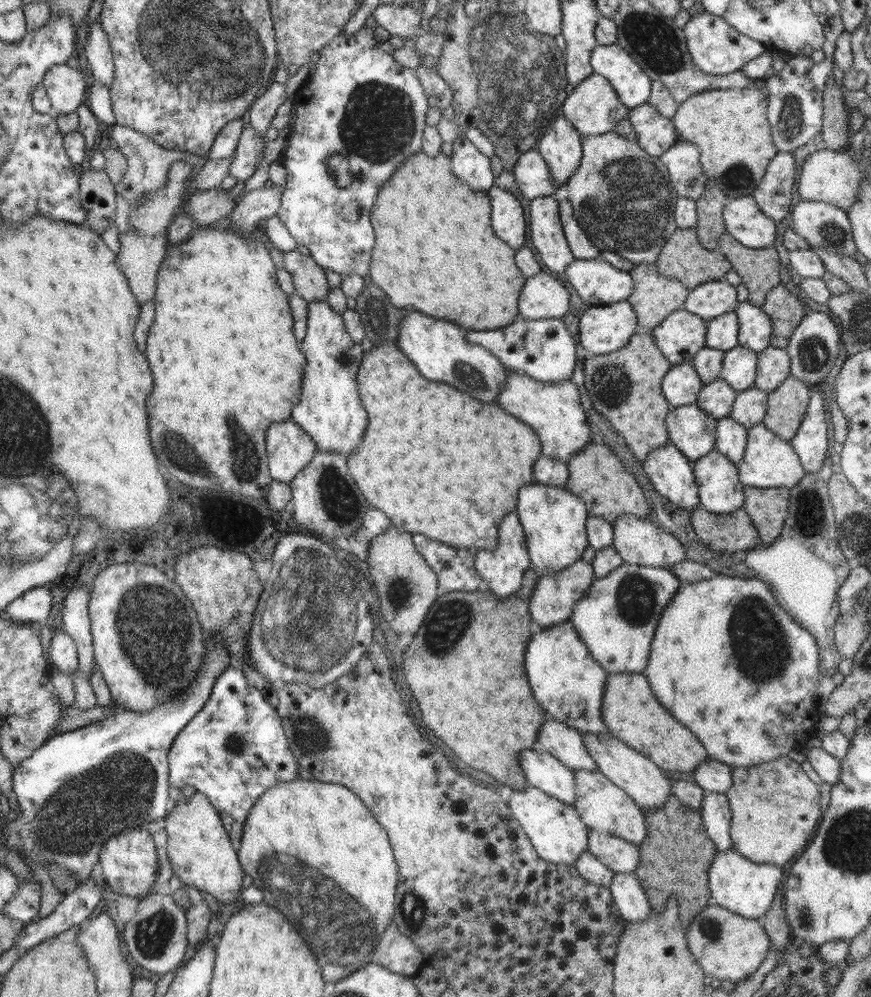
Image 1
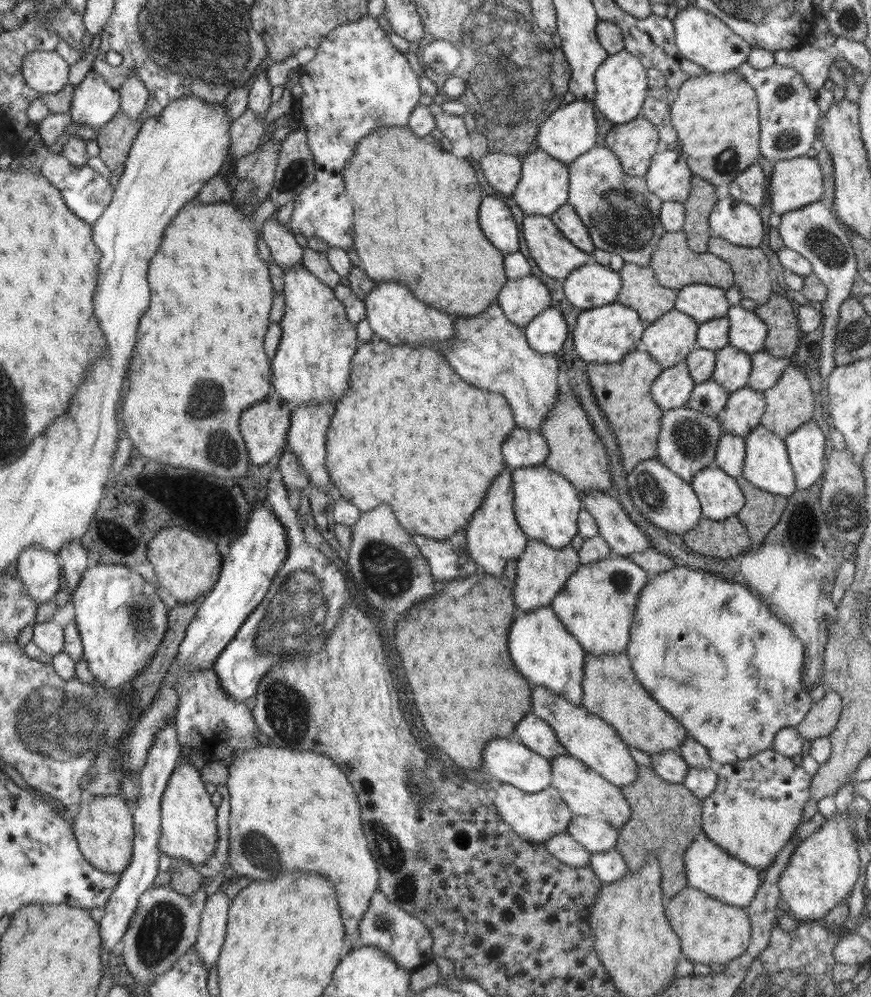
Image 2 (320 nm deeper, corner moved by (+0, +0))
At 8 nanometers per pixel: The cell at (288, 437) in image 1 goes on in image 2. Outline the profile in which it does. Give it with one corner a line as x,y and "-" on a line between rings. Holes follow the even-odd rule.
276,394
268,395
262,402
254,403
242,411
239,418
239,429
247,448
248,458
253,465
270,464
270,460
278,454
279,448
284,447
284,450
288,450
286,437
290,428
292,411
292,406
286,400
278,398

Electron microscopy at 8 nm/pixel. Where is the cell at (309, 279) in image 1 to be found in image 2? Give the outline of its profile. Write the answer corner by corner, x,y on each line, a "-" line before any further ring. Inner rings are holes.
267,218
262,226
262,238
270,249
273,261
282,269
301,265
303,248
290,230
282,228
277,220

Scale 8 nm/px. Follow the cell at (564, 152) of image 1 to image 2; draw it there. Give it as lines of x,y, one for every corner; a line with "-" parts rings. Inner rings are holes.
541,148
533,149
522,157
522,176
511,194
514,202
523,210
523,214
541,214
550,216
563,204
567,203
569,197
569,170
568,166
550,157

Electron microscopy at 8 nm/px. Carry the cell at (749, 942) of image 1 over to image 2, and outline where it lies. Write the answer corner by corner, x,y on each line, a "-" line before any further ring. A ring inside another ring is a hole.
686,885
674,896
664,898
663,903
665,916
680,937
682,956
692,963
728,964
746,952
751,941
751,926
742,907
730,906
690,885

